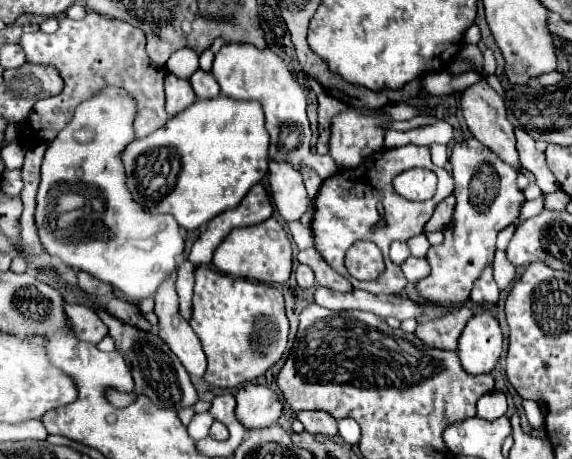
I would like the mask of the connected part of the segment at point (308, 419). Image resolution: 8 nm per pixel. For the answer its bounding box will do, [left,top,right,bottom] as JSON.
[297,412,337,436]

